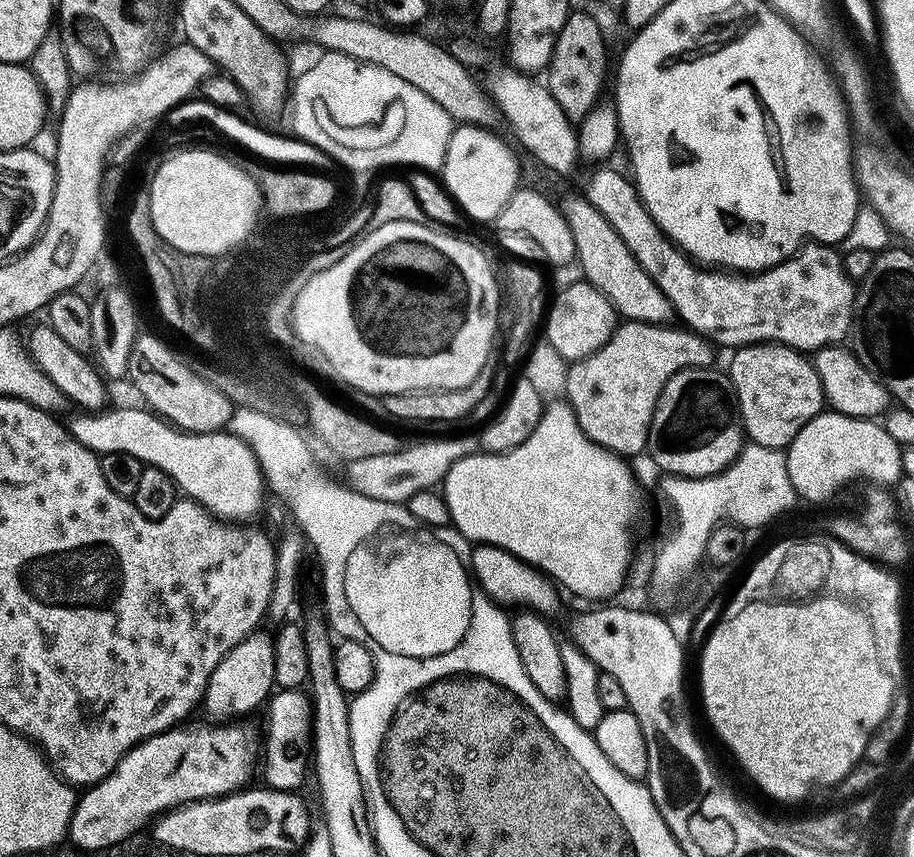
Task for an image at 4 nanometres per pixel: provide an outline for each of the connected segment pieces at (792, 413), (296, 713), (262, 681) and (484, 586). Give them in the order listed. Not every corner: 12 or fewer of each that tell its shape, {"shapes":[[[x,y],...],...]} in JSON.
{"shapes":[[[745,345],[728,377],[747,439],[785,449],[825,407],[815,365]],[[273,691],[262,724],[262,776],[296,792],[310,772],[312,701]],[[249,634],[210,674],[202,708],[232,722],[273,691],[275,642]],[[476,544],[471,575],[495,604],[545,618],[557,585],[505,548]]]}

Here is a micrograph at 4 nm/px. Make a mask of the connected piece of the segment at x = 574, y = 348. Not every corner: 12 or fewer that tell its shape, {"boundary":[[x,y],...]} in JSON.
{"boundary":[[594,285],[562,289],[547,343],[567,362],[601,348],[618,313]]}

